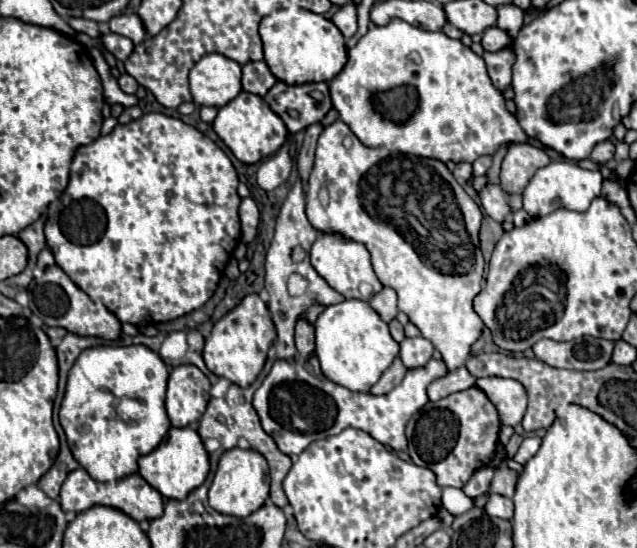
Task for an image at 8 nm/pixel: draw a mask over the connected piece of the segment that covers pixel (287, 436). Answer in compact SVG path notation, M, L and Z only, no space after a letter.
M307 314L297 320L295 344L299 350L299 360L275 360L271 372L265 376L261 386L253 396L253 406L259 414L263 430L275 440L277 448L287 456L297 456L305 450L305 438L321 440L325 436L337 436L345 428L353 426L371 434L383 446L391 450L407 450L405 426L409 418L429 402L427 386L447 374L443 360L429 360L421 368L407 370L403 382L391 392L375 396L369 392L351 392L331 380L327 380L315 358L315 326L307 322Z

